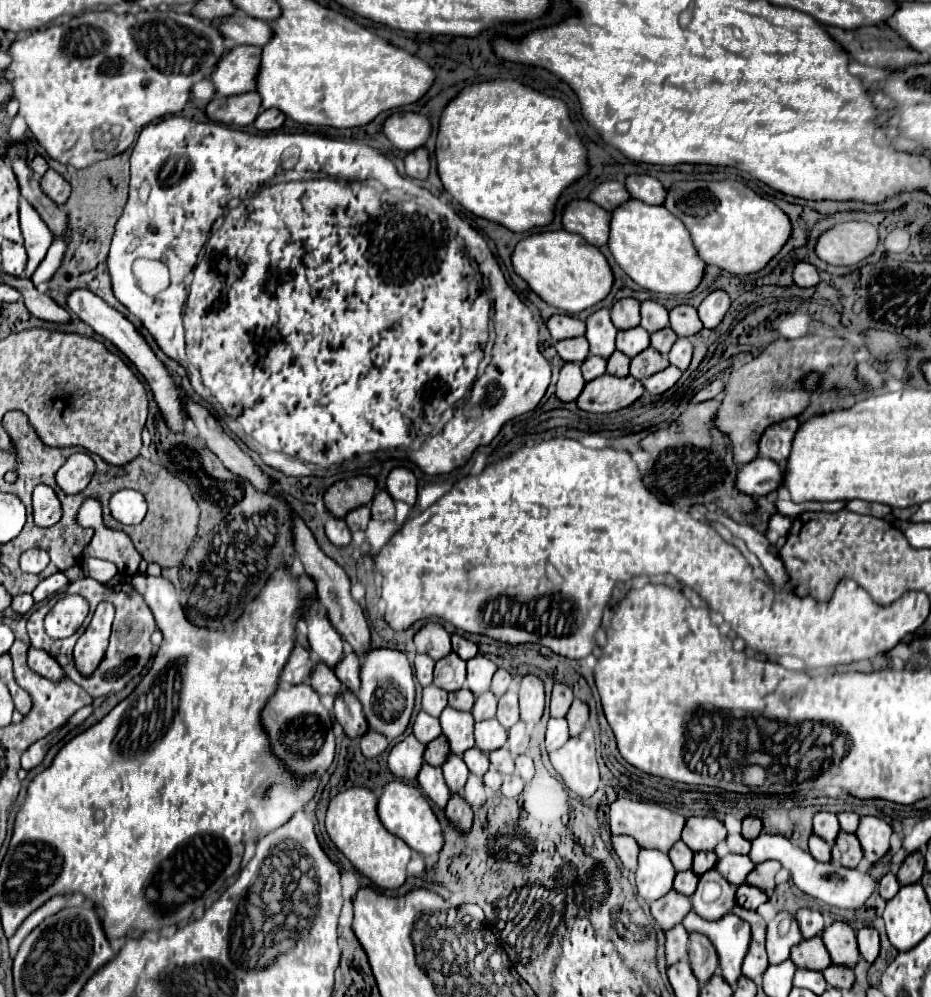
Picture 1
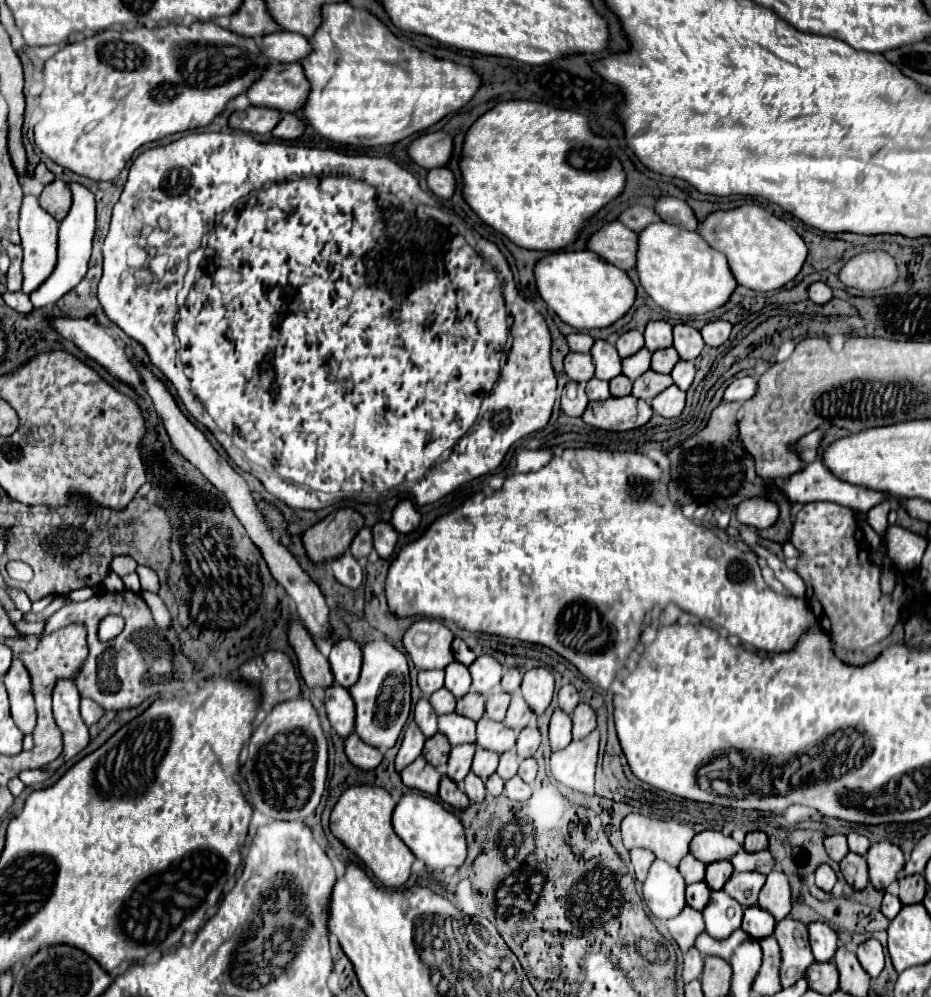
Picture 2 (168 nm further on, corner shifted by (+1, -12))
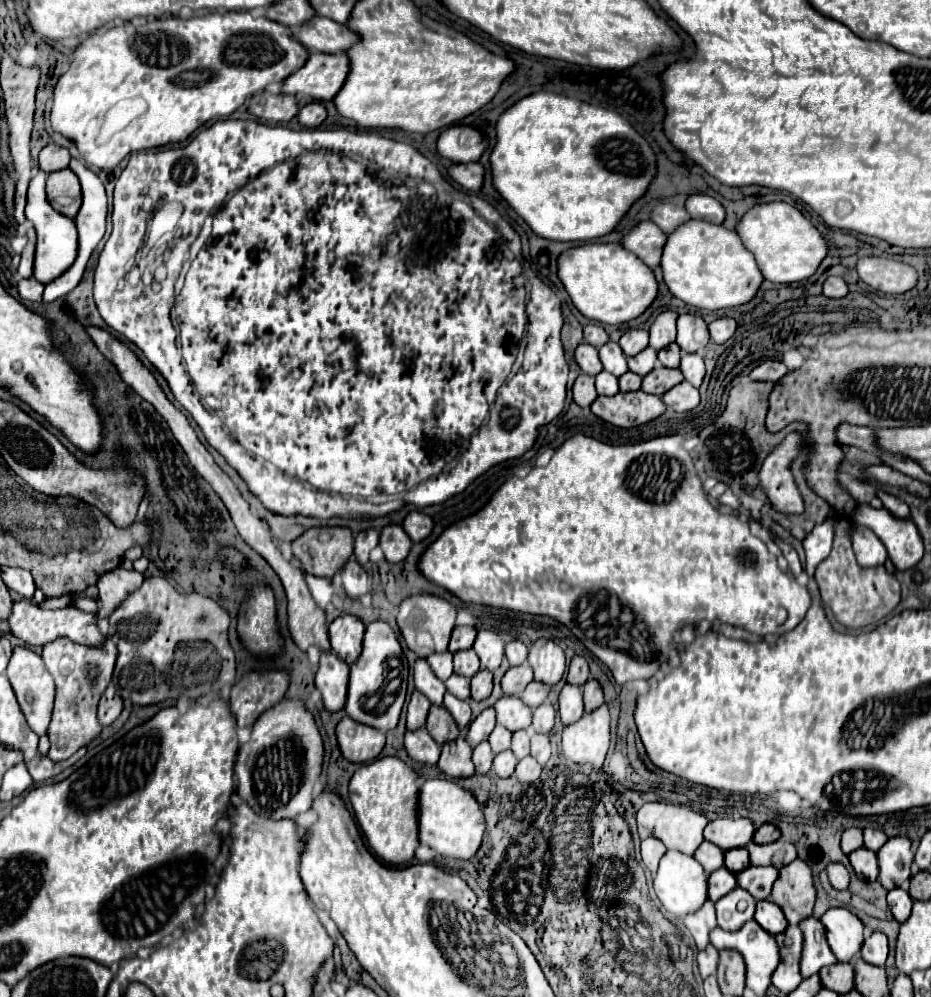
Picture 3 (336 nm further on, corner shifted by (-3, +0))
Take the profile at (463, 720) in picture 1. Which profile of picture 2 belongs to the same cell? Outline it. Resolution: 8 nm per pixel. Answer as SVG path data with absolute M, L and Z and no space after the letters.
M455 712L439 716L439 732L447 736L451 746L475 744L475 722Z

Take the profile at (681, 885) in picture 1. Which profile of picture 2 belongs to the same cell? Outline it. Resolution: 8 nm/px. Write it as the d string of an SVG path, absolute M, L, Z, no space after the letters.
M695 882L695 884L689 884L687 890L685 890L685 900L687 900L687 906L695 908L695 910L703 910L707 900L709 900L709 894L711 894L711 888L705 884L705 882Z

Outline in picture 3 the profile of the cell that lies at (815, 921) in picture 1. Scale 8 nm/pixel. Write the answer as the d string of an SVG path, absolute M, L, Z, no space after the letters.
M831 908L823 914L821 918L825 930L827 930L827 940L837 956L839 962L851 962L853 956L859 954L865 936L863 936L863 922L857 918L847 908Z

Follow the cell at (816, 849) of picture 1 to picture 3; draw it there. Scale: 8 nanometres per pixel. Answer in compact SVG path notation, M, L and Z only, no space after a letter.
M829 864L827 866L827 874L829 874L829 880L831 880L831 886L835 890L847 890L849 886L849 872L843 864Z

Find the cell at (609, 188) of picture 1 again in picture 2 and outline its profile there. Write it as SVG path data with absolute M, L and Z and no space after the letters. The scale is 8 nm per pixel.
M631 206L619 214L619 222L631 228L633 232L641 232L645 226L659 222L659 216L653 212L653 208L647 206Z

